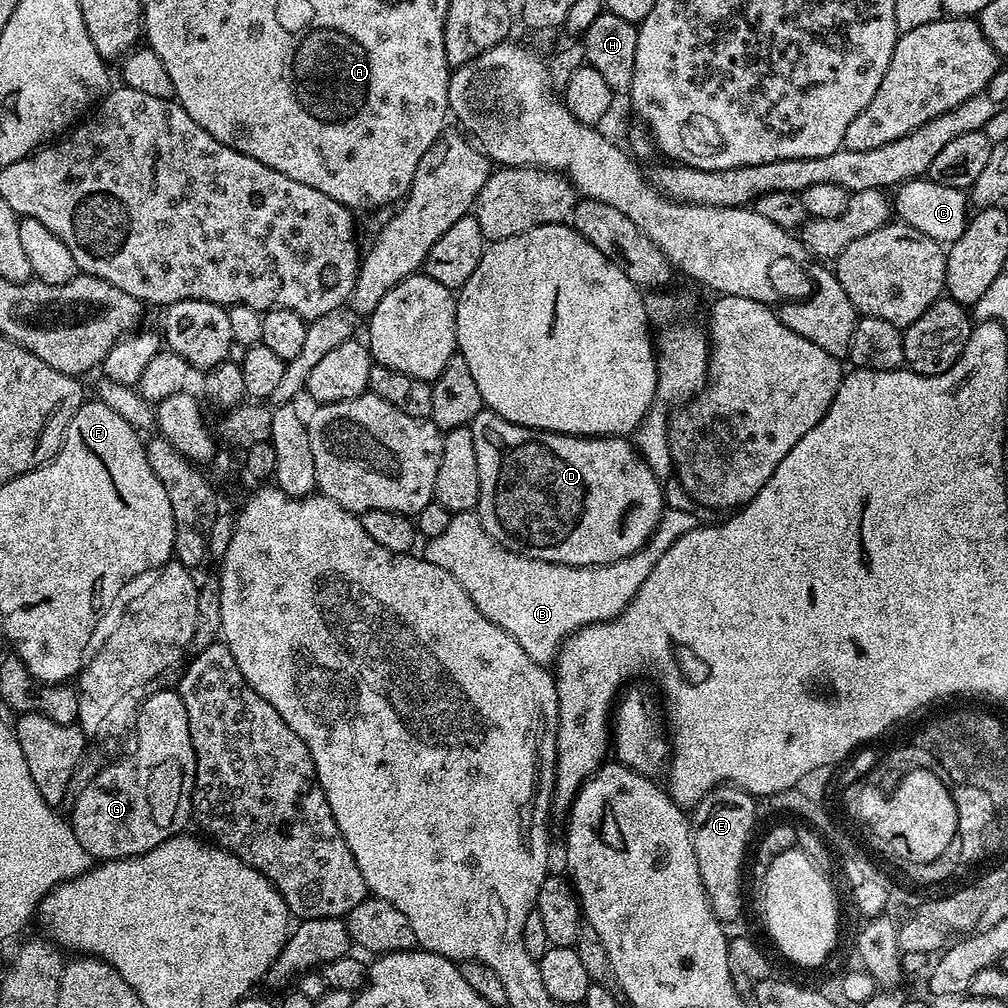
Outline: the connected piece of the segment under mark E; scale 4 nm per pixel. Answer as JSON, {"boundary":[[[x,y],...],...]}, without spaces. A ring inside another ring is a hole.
{"boundary":[[[721,786],[706,793],[690,816],[698,874],[702,874],[702,886],[714,914],[721,922],[736,920],[744,912],[744,855],[747,852],[749,855],[753,843],[756,804],[750,793],[740,788]]]}

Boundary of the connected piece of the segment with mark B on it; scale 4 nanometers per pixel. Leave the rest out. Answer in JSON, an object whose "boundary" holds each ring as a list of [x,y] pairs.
{"boundary":[[[668,506],[660,515],[658,526],[652,531],[648,543],[634,554],[618,558],[618,562],[609,564],[570,566],[542,562],[538,558],[506,550],[506,546],[502,546],[497,540],[490,538],[490,534],[486,534],[475,511],[457,512],[450,518],[450,526],[446,526],[443,534],[427,537],[425,544],[428,545],[422,549],[422,555],[434,566],[442,566],[446,574],[451,574],[458,581],[458,586],[462,586],[462,590],[470,594],[470,602],[474,602],[474,606],[478,606],[478,610],[486,614],[490,622],[494,622],[494,626],[506,630],[506,634],[510,634],[510,638],[514,638],[514,642],[518,642],[518,646],[522,646],[522,650],[526,650],[526,654],[530,654],[534,662],[548,666],[555,661],[564,641],[573,636],[579,628],[584,628],[588,624],[600,624],[604,620],[613,620],[615,616],[622,614],[622,610],[626,610],[626,606],[638,594],[646,578],[650,578],[650,572],[654,570],[662,554],[666,554],[666,550],[670,550],[670,546],[674,546],[674,542],[682,538],[682,534],[697,527],[698,520],[695,520],[686,509]]]}

